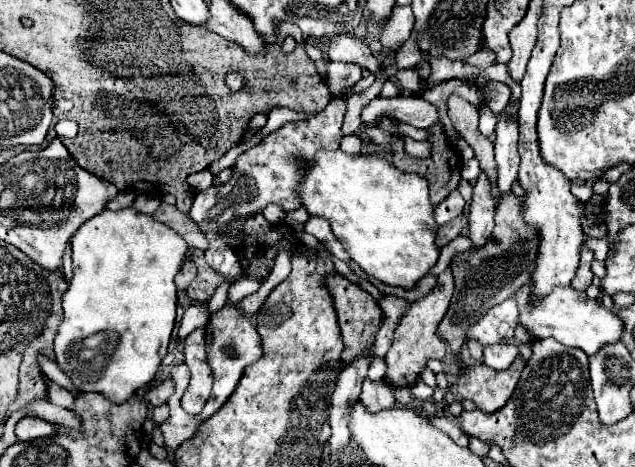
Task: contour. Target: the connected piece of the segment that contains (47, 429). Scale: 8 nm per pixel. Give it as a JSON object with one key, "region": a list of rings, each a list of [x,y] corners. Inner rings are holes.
{"region":[[[26,416],[16,424],[16,436],[22,442],[34,440],[34,438],[48,438],[48,436],[54,436],[54,432],[56,432],[56,426],[42,418]]]}

